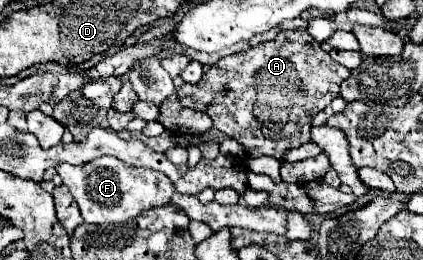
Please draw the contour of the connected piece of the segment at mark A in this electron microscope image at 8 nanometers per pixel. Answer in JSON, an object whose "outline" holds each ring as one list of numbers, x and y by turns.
{"outline":[[282,31,274,41,260,43,248,51,228,55,216,65,208,67,200,83,184,83,178,91,178,99,184,107,208,113,214,127,236,139,246,147,248,157,270,155,280,159,284,151,300,147,310,141,310,123,338,95,340,83,348,79,350,71,344,65,332,61,330,53,320,49,320,43,308,35,308,31]]}

